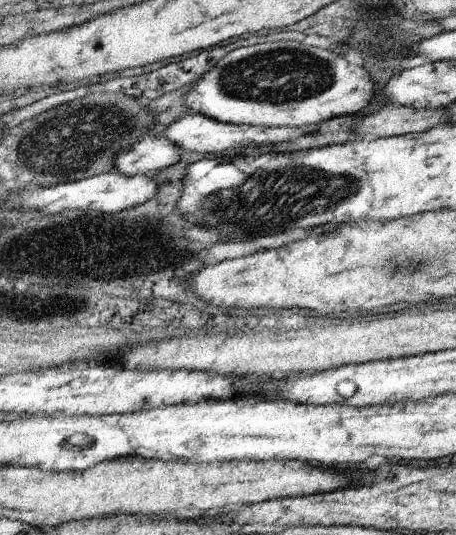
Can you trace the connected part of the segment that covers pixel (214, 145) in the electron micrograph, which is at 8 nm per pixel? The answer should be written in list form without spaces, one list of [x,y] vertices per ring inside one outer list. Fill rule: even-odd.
[[[190,114],[186,117],[175,120],[173,124],[165,131],[163,137],[172,141],[175,145],[187,149],[187,151],[197,151],[197,153],[218,153],[222,151],[229,151],[230,149],[245,149],[256,148],[257,146],[265,146],[269,144],[269,147],[276,146],[277,143],[285,143],[285,141],[295,141],[303,135],[309,135],[309,133],[315,133],[318,131],[303,130],[302,128],[294,127],[273,127],[273,126],[252,126],[245,124],[232,124],[222,122],[201,114]]]

